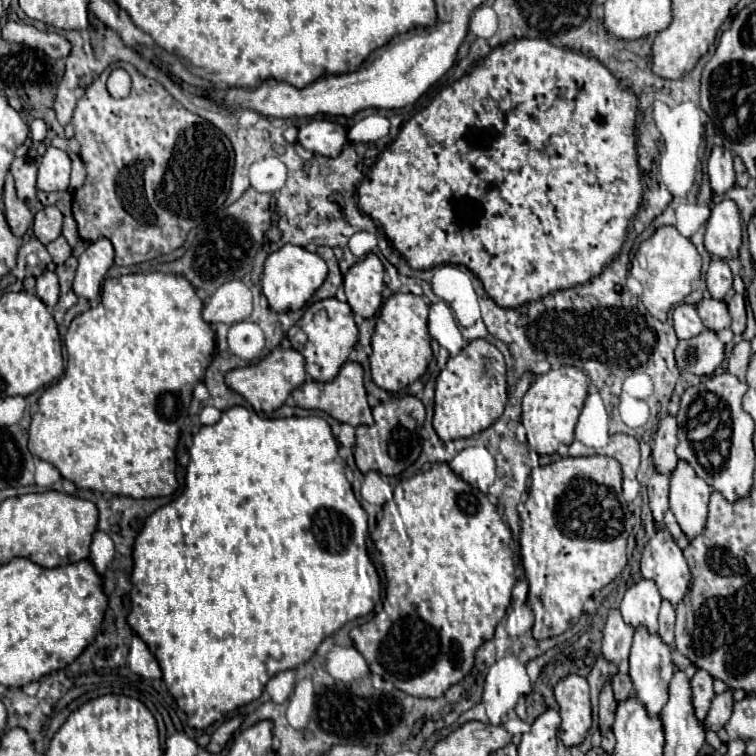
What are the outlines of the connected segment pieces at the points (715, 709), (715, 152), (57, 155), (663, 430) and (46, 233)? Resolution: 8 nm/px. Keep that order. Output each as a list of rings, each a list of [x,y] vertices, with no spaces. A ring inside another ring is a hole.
[[[728,689],[722,695],[716,695],[714,701],[712,701],[712,707],[708,711],[708,717],[704,719],[704,729],[718,733],[728,723],[730,715],[732,715],[732,705],[734,705],[732,689]]]
[[[714,147],[708,161],[708,177],[714,195],[724,195],[734,187],[734,169],[732,169],[732,153],[724,147]]]
[[[48,147],[38,169],[38,189],[66,191],[70,183],[70,157],[66,151]]]
[[[666,415],[662,421],[660,421],[660,427],[656,431],[656,437],[654,437],[654,443],[652,443],[652,459],[654,459],[654,467],[658,473],[664,473],[664,475],[672,475],[672,471],[676,469],[676,463],[678,463],[678,457],[674,453],[676,445],[678,445],[678,439],[676,439],[676,417],[672,415]]]
[[[46,207],[36,213],[34,219],[34,235],[48,245],[62,233],[62,213],[58,207]]]

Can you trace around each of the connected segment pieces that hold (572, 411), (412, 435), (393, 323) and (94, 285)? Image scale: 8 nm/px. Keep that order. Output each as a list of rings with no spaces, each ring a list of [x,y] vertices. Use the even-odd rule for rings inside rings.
[[[558,367],[536,377],[522,399],[522,425],[528,433],[528,447],[538,455],[552,455],[560,445],[574,441],[574,427],[588,395],[588,375],[574,367]]]
[[[402,397],[378,404],[372,408],[374,424],[356,427],[356,447],[354,459],[362,473],[375,470],[388,477],[396,477],[406,471],[422,451],[420,425],[424,423],[426,411],[416,397]]]
[[[394,293],[380,309],[376,329],[372,335],[370,369],[372,381],[390,393],[398,393],[418,381],[432,359],[428,335],[428,303],[412,293]]]
[[[106,237],[90,243],[88,249],[78,259],[78,269],[74,277],[74,293],[78,297],[86,297],[88,301],[96,301],[100,297],[100,287],[106,271],[114,265],[114,247]]]

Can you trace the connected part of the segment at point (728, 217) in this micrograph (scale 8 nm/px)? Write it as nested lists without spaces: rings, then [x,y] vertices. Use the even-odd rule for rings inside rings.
[[[724,199],[712,207],[712,215],[706,223],[704,247],[712,257],[734,259],[742,245],[742,221],[734,201]]]

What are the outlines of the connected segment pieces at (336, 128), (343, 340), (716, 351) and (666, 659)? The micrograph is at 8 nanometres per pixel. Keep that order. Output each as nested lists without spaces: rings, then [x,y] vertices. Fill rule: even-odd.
[[[310,119],[300,127],[298,143],[316,155],[338,157],[348,143],[348,131],[344,125],[328,119]]]
[[[336,297],[316,301],[306,309],[302,319],[298,321],[298,327],[308,335],[308,341],[302,349],[302,355],[306,359],[306,373],[320,383],[332,381],[338,375],[340,367],[348,361],[348,355],[358,341],[358,327],[354,323],[350,305],[338,301]]]
[[[702,331],[698,337],[680,341],[674,355],[678,369],[690,371],[698,377],[710,377],[724,359],[724,345],[716,333]]]
[[[638,627],[634,633],[634,643],[630,649],[630,679],[634,685],[634,695],[636,699],[646,707],[650,717],[658,717],[660,709],[668,701],[668,685],[674,675],[674,663],[670,657],[670,647],[662,645],[662,639],[658,635],[650,635],[646,629]]]

